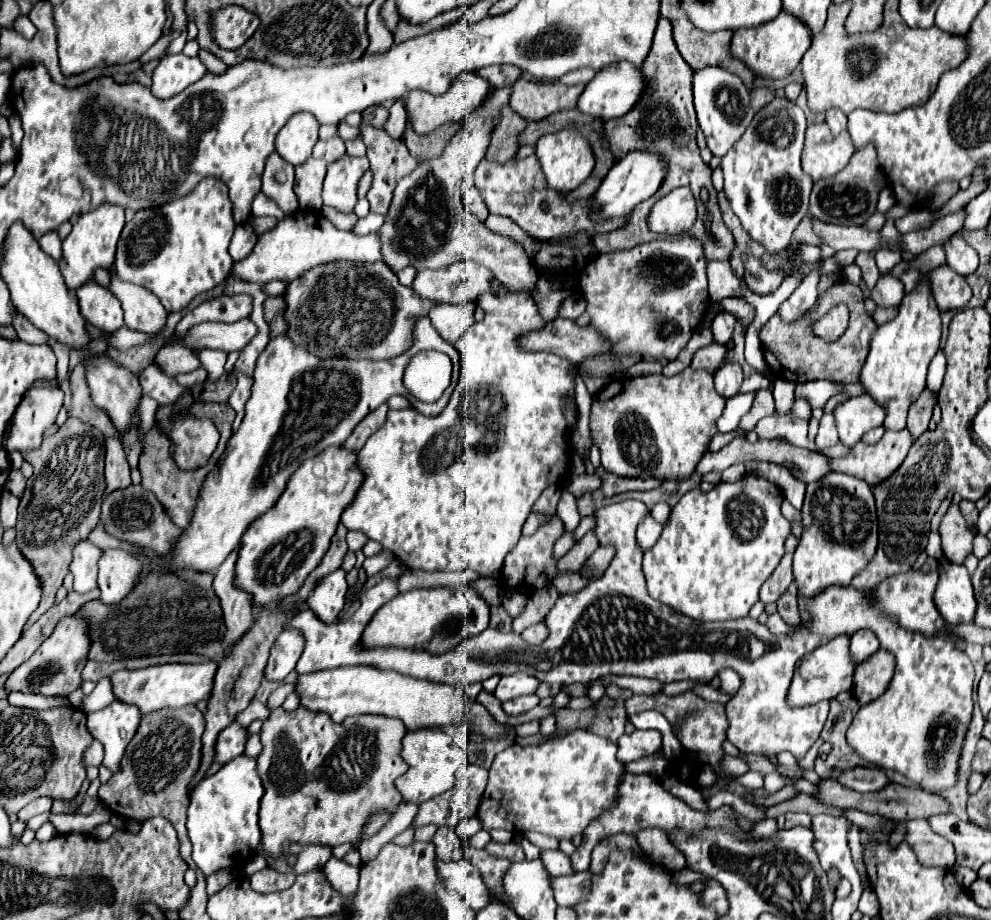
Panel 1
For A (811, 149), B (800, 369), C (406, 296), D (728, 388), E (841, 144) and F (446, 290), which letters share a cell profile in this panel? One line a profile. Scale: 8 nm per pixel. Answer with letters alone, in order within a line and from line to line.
A E
B
C
D
F

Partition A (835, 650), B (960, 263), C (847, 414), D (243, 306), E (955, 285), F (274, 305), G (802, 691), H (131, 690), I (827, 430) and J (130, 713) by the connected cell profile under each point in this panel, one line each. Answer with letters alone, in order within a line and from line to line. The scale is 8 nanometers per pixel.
A G
B
C
D
E
F
H
I
J

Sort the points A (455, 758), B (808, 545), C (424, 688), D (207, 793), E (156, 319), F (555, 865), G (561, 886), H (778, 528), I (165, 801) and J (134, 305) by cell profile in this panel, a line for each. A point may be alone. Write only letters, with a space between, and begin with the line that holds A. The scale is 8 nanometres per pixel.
A
B
C
D
E J
F
G
H
I

